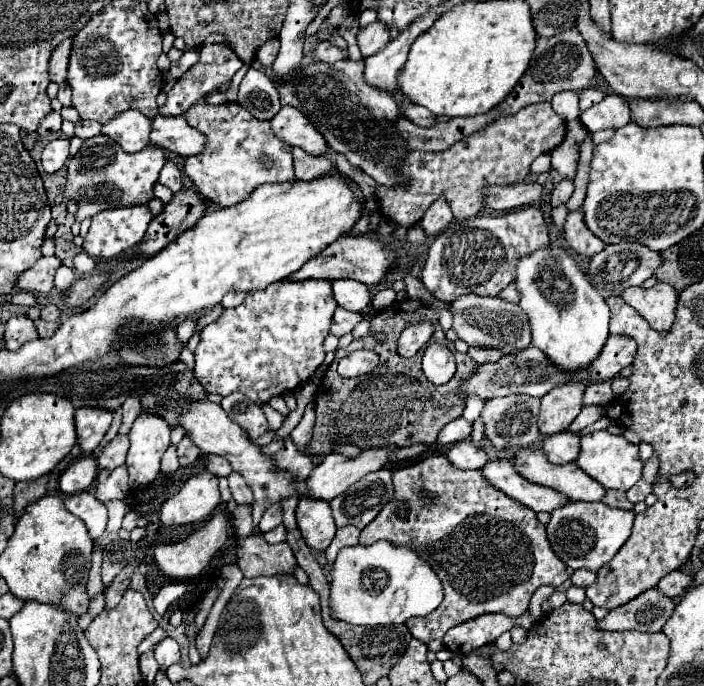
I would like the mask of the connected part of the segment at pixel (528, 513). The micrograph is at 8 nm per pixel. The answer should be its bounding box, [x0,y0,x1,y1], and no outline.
[359,455,569,643]

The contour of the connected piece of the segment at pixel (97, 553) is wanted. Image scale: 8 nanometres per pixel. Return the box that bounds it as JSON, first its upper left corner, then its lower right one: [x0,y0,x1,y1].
[87,545,105,597]

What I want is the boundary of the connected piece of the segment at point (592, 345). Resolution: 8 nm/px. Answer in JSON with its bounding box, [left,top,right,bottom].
[515,247,609,373]

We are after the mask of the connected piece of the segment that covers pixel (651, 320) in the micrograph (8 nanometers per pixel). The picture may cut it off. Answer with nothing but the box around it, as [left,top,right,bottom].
[623,283,677,331]

